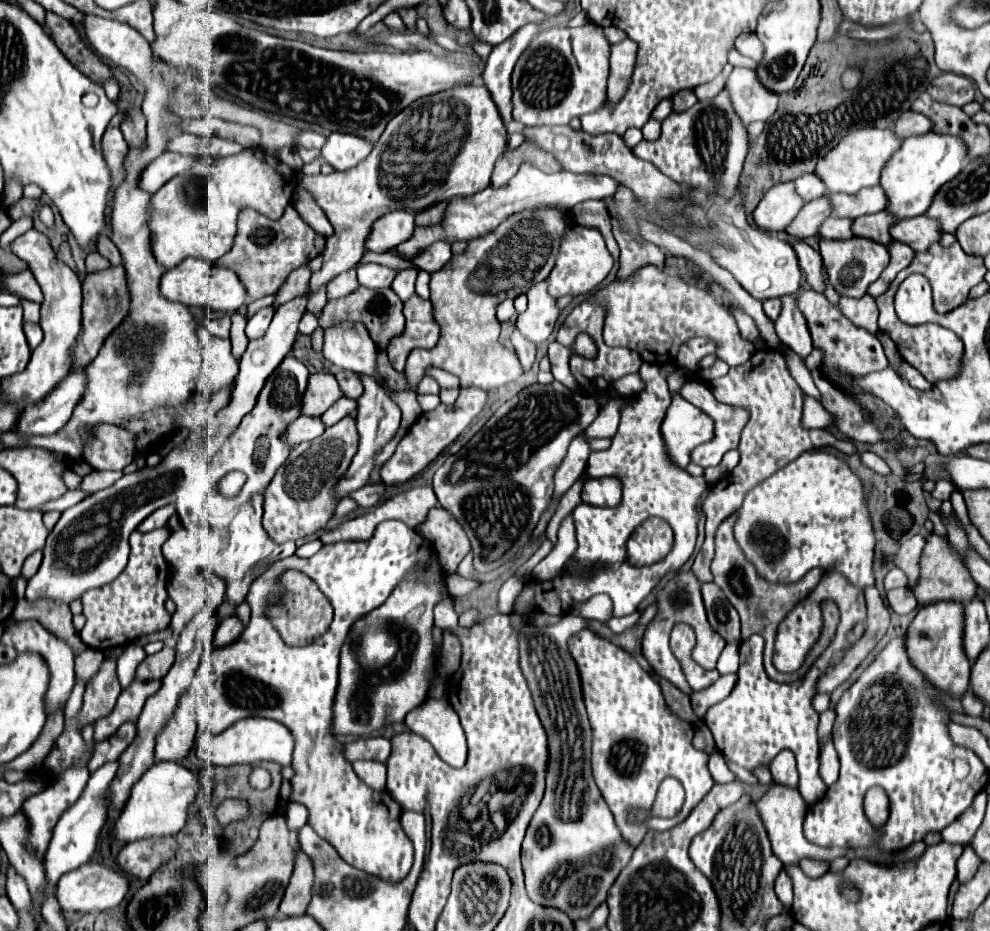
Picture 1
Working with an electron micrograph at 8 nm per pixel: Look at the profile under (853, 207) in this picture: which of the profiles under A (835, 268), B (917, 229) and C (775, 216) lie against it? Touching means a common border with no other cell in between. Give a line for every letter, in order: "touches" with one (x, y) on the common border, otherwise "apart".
A: apart
B: apart
C: apart

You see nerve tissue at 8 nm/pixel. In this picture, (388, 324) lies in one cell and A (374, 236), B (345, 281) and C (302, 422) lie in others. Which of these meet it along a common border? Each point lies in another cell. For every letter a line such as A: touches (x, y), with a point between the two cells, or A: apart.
A: apart
B: touches (345, 295)
C: apart

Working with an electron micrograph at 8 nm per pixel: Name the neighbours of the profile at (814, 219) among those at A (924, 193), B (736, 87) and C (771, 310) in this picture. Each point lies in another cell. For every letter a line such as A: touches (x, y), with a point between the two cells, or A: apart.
A: apart
B: apart
C: apart

